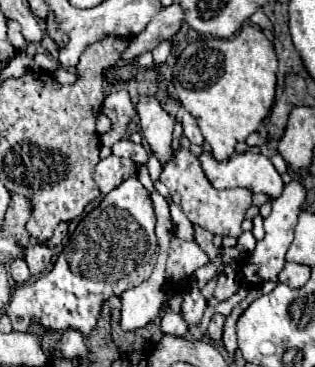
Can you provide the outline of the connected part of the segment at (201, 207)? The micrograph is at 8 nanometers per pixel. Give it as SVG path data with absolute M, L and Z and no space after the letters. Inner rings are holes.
M179 147L173 153L173 157L163 165L159 181L169 189L173 201L181 205L183 213L187 215L187 219L191 223L197 223L203 229L207 229L215 235L221 235L221 237L225 237L225 235L239 237L243 233L241 223L243 223L245 211L251 207L253 193L249 189L223 189L223 191L215 189L209 183L209 179L205 177L201 161L195 155L191 155L189 149Z

